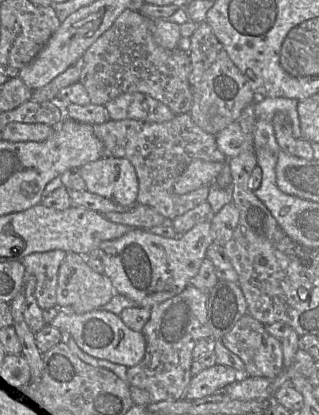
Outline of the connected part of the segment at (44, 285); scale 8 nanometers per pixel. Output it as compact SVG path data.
M51 250L29 254L22 260L27 275L36 277L35 296L42 310L57 303L59 268L66 255L63 250Z

